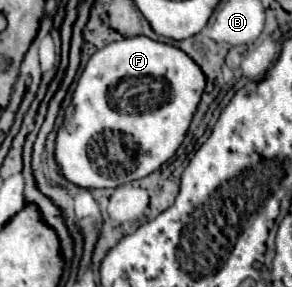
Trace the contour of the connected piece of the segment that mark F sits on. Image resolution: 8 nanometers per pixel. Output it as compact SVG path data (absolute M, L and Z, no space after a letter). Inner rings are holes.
M126 37L98 49L76 83L54 141L58 173L82 189L118 187L150 175L180 147L204 85L200 67L172 45Z

